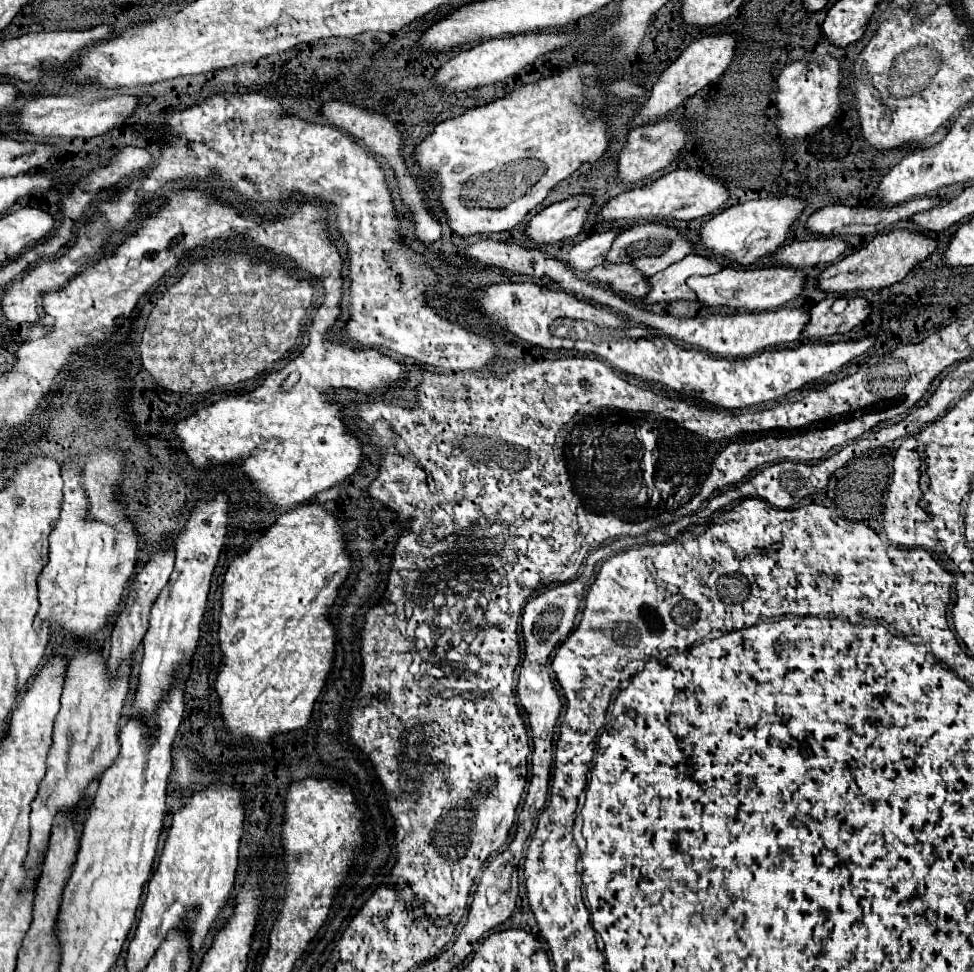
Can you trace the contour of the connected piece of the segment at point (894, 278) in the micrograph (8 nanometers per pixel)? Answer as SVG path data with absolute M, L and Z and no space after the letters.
M895 229L885 235L877 235L863 249L827 267L821 273L817 283L819 283L819 289L829 291L829 293L855 293L855 291L889 287L901 281L909 271L913 271L921 261L925 261L935 251L937 251L937 239L917 233L917 231L909 231L909 229Z

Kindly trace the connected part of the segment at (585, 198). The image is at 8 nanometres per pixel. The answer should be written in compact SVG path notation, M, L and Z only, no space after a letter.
M589 195L567 197L537 213L529 221L525 233L539 245L559 243L567 237L573 237L585 231L587 215L591 209L593 209L593 197Z

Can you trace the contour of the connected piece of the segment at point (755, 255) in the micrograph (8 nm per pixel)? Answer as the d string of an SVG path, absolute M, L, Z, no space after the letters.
M789 195L739 203L711 217L701 227L701 243L705 245L705 249L711 251L715 259L729 259L735 261L739 267L751 267L761 257L775 253L789 239L791 229L801 217L803 209L805 201Z

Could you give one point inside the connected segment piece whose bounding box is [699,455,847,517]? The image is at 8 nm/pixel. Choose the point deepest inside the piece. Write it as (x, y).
(782, 485)

